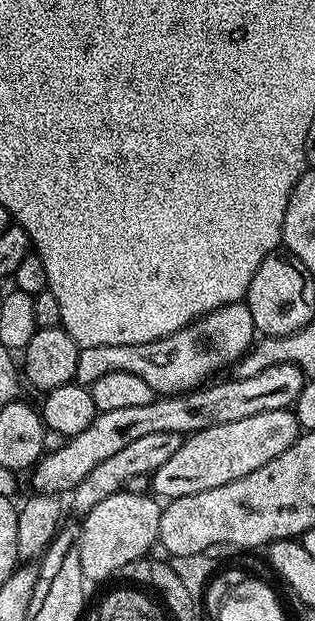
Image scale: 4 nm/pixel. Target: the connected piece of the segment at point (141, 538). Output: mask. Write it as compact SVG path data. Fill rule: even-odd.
M119 492L100 500L81 519L80 568L87 583L102 582L110 578L121 566L142 558L158 542L158 529L162 506L154 496L145 498L139 492Z

